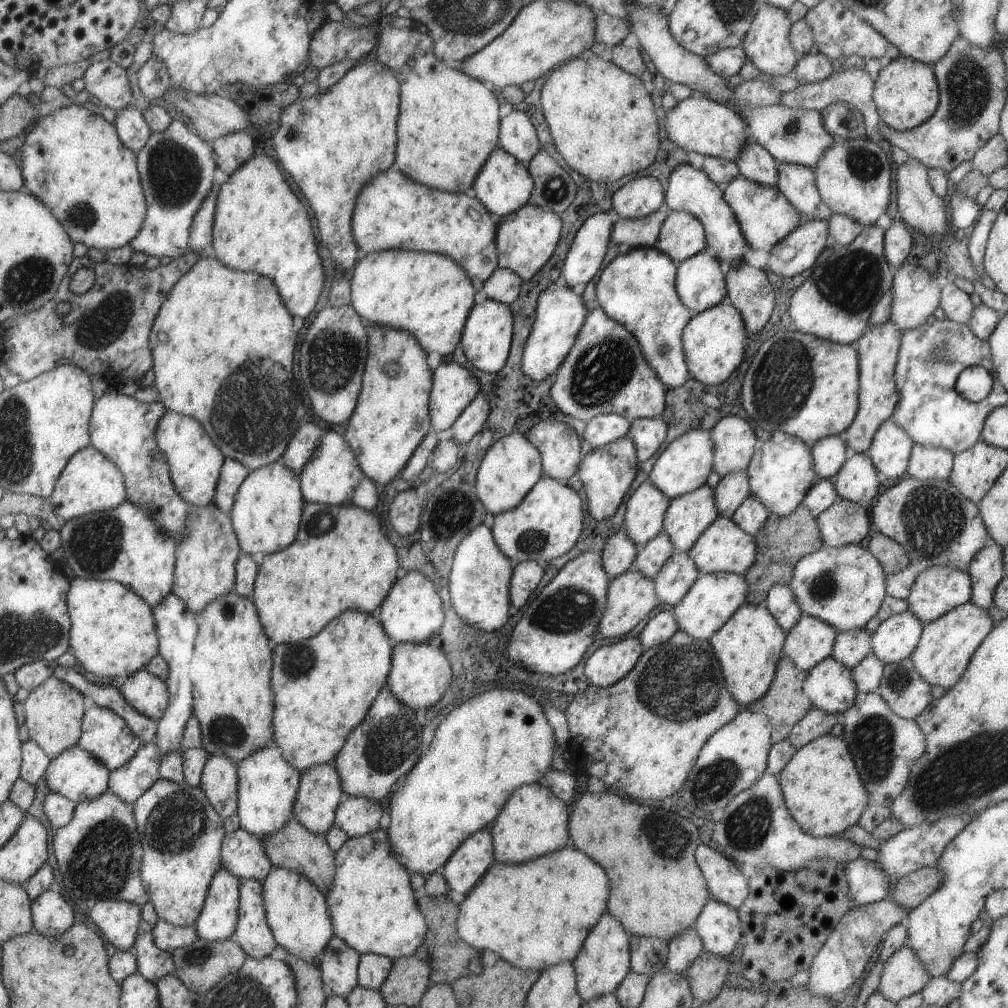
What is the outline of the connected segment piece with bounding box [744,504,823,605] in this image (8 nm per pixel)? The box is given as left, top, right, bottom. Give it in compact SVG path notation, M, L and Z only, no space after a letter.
M801 504L787 516L771 513L761 530L758 530L753 537L757 552L754 561L744 574L748 584L746 602L753 605L763 604L771 586L789 584L795 563L802 556L811 554L823 546L815 516Z

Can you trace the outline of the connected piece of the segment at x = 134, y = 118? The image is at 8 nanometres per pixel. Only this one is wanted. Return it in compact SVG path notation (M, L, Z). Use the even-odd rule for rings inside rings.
M136 108L119 109L113 125L121 144L134 153L138 153L153 134L143 115Z

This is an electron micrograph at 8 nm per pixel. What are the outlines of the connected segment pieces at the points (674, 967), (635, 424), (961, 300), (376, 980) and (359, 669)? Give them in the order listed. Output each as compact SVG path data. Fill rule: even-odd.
M694 926L672 936L667 941L665 968L674 973L685 974L686 968L704 951L701 939Z
M660 416L630 421L626 437L633 441L639 462L646 461L657 452L659 444L665 440L666 430L667 425Z
M942 282L938 306L941 307L947 319L966 323L974 309L969 295L961 291L954 283Z
M361 953L356 972L357 984L366 989L378 989L387 978L392 961L383 955Z
M345 610L339 616L335 616L331 622L327 622L327 626L315 634L313 638L307 638L303 642L295 642L295 644L275 644L273 648L273 666L271 666L269 688L272 692L273 710L271 715L272 740L280 748L283 758L299 772L316 764L333 762L336 754L343 746L346 736L350 730L355 728L367 716L366 712L371 706L375 695L383 684L386 684L386 678L390 671L391 660L391 639L381 626L380 620L376 620L371 613L361 612L358 610Z

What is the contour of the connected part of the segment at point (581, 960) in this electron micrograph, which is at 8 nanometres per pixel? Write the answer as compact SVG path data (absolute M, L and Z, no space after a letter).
M607 910L601 914L595 926L592 926L583 939L583 946L580 946L577 956L572 960L576 972L576 987L582 1002L597 995L614 992L630 971L630 936L619 920L612 917Z

